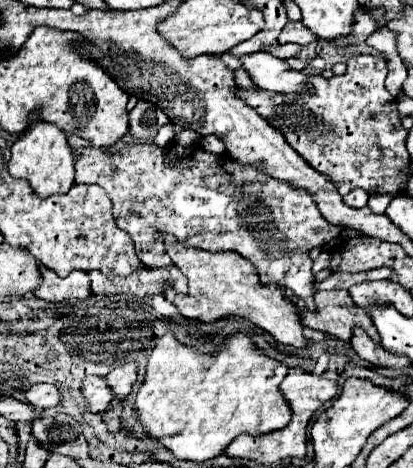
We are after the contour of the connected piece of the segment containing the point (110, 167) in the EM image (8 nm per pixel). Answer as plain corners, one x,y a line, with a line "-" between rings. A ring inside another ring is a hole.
132,143
118,151
114,147
104,149
88,145
76,157
76,183
96,183
108,193
114,203
116,225
132,237
136,255
144,265
164,267
172,263
164,251
158,231
176,235
178,241
188,247
200,247
206,251
230,249
252,261
262,285
292,289
308,309
314,307
310,249
330,243
342,231
340,225
330,225
322,217
308,189
298,189
288,181
278,181
276,177
262,173
256,163
244,165
230,155
216,155
198,145
170,143
166,147
158,147
156,143

